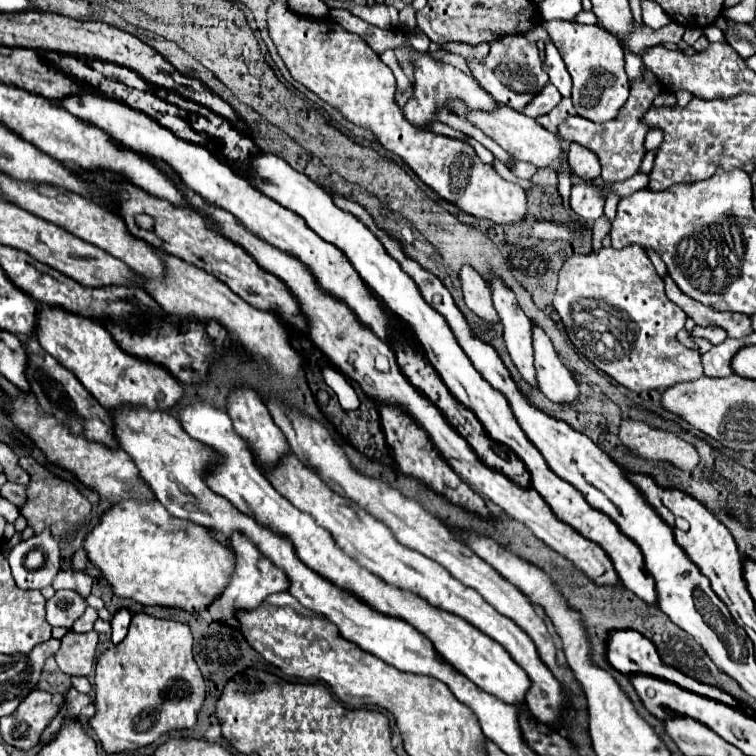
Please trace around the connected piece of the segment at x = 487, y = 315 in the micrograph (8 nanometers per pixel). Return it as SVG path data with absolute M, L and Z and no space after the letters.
M463 264L459 270L459 280L463 284L465 304L485 322L497 322L499 316L491 304L491 290L479 272L475 272L469 264Z

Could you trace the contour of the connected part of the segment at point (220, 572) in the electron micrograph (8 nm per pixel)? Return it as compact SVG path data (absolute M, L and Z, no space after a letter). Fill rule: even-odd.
M121 500L115 504L87 536L85 550L89 560L111 582L117 596L133 598L143 606L181 608L193 616L207 610L235 576L235 550L231 544L217 542L205 526L171 516L157 500Z

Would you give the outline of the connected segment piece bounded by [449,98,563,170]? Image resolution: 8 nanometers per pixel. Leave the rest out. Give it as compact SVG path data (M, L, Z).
M451 98L449 108L457 118L483 130L489 138L493 138L511 156L515 156L523 162L529 162L533 166L539 166L539 168L549 166L553 170L559 170L559 158L563 152L563 144L559 142L559 136L551 134L549 130L545 130L541 124L537 124L533 118L525 116L523 112L515 112L513 108L507 108L505 104L497 104L493 110L471 110L459 98Z

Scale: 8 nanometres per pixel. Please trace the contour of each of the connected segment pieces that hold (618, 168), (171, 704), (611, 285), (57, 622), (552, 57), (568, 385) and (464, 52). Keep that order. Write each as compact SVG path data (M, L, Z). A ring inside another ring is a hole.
M643 68L641 78L631 82L631 94L629 94L627 102L621 106L617 118L613 118L605 124L595 124L587 118L571 116L571 118L567 118L559 124L559 136L567 142L577 142L577 144L581 144L581 146L585 146L585 148L589 148L591 152L597 154L597 158L601 160L601 168L603 168L601 178L605 180L605 184L623 182L623 180L631 178L633 174L637 174L639 168L641 168L641 162L647 154L645 136L651 130L651 126L643 122L643 116L653 106L653 100L663 92L665 92L663 82L651 70Z
M143 612L135 614L129 626L127 638L111 646L97 662L95 668L95 704L97 714L91 718L91 728L95 730L105 752L131 752L153 744L161 734L179 728L193 728L197 712L205 700L205 680L197 662L193 658L193 634L187 624L175 620L153 618Z
M637 244L621 250L601 248L599 252L575 254L567 258L563 268L559 270L553 308L561 316L567 336L571 338L575 348L583 356L587 356L599 370L607 372L613 380L633 392L651 388L665 390L679 382L689 382L703 376L701 354L677 340L677 332L683 330L687 314L677 304L671 304L671 300L667 300L661 276L655 272L655 266L651 264L645 250Z
M59 590L51 600L47 600L47 622L51 626L71 628L73 622L85 612L87 602L73 590Z
M547 40L547 46L545 46L545 62L543 62L543 70L547 70L549 74L549 82L553 86L557 86L557 90L569 98L571 96L571 76L565 68L565 62L557 50L557 46L553 44L553 40Z
M535 322L531 326L533 326L533 352L535 352L535 370L539 388L553 402L573 404L579 390L571 370L561 362L545 330Z
M453 42L453 44L447 44L443 46L445 50L451 50L455 54L461 54L465 60L477 60L477 62L483 62L489 54L489 48L491 48L493 42L483 42L483 44L477 44L477 46L469 46L469 44L463 44L463 42Z

